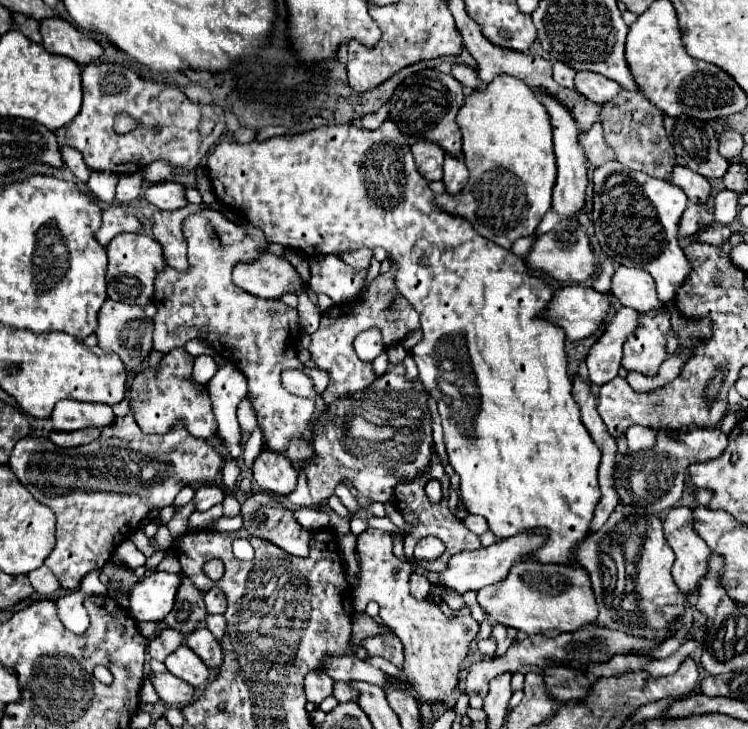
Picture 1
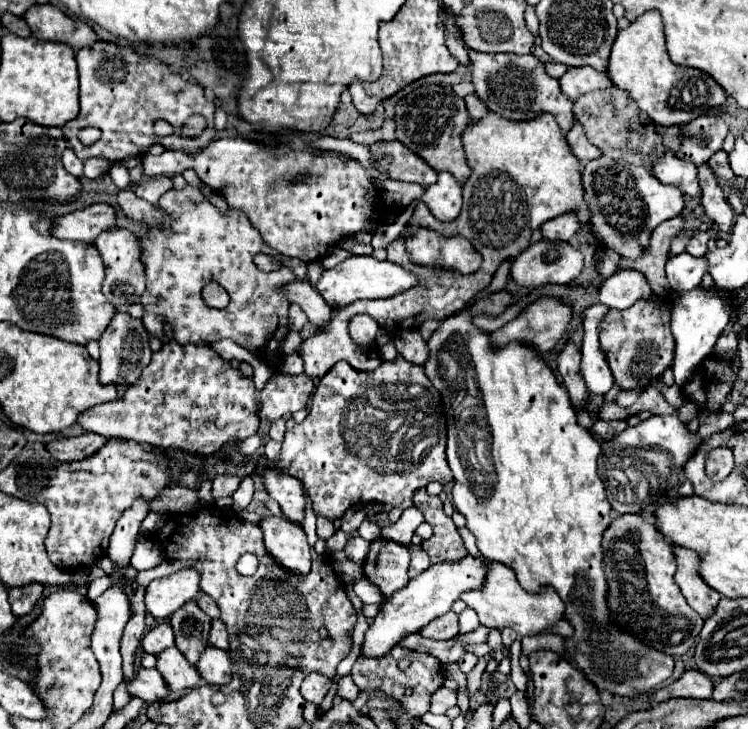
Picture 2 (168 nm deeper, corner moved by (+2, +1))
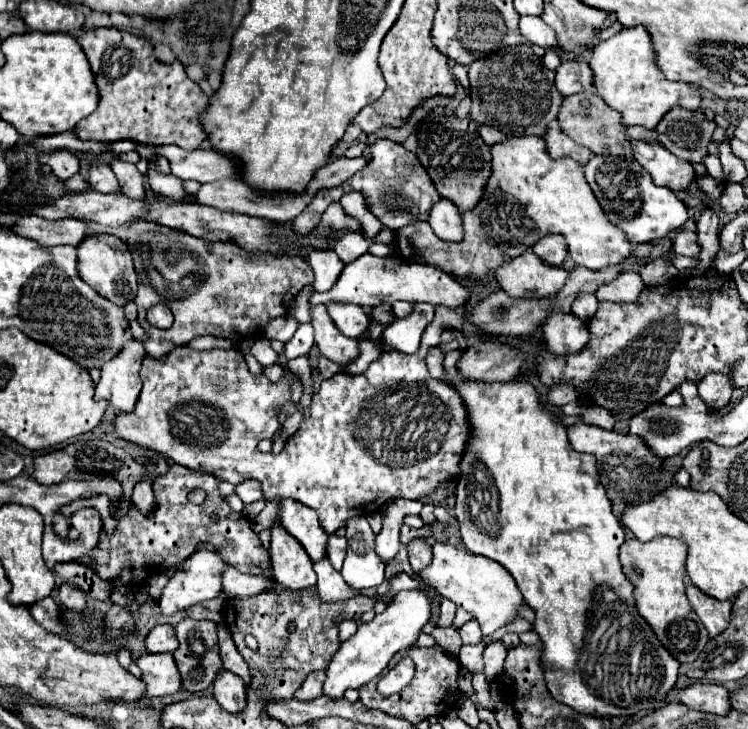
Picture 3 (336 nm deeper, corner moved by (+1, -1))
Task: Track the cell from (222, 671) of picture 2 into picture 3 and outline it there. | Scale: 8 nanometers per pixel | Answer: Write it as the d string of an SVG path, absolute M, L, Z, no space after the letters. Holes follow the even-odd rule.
M220 670L214 678L214 698L226 712L240 712L246 704L246 684L230 670Z

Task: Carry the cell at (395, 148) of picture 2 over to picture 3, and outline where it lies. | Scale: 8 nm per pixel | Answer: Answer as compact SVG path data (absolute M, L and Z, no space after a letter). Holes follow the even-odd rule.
M380 138L374 144L370 144L370 154L372 154L372 158L362 172L354 174L340 186L320 190L312 198L308 208L304 208L304 212L296 218L296 228L304 228L304 232L308 232L308 228L316 228L316 224L320 222L320 212L324 212L324 208L332 200L340 200L350 190L358 190L358 192L366 194L370 198L370 206L368 206L370 212L374 216L378 216L380 222L390 226L392 230L398 230L404 224L410 224L412 220L428 220L428 212L430 212L432 204L440 198L440 194L436 192L428 172L418 162L418 158L404 146L400 146L392 140L386 140L386 138Z

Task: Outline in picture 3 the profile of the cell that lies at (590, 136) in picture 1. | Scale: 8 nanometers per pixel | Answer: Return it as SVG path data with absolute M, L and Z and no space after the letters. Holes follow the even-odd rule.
M554 120L552 124L548 124L548 136L544 140L548 144L548 154L552 158L566 158L568 156L568 158L576 160L578 164L586 164L592 158L592 150L586 148L586 146L576 144L570 136L566 136L560 130L558 120Z

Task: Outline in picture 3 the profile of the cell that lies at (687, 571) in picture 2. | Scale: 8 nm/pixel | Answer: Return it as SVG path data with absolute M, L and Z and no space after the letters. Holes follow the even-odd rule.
M686 584L686 596L710 636L718 636L730 620L732 602L730 600L716 600L704 592L700 592L694 584Z

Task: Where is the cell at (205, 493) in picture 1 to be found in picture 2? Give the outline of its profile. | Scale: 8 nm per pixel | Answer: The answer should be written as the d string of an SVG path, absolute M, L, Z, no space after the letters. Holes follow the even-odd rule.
M215 476L213 478L213 496L221 498L221 496L233 496L233 492L239 488L241 484L241 476Z

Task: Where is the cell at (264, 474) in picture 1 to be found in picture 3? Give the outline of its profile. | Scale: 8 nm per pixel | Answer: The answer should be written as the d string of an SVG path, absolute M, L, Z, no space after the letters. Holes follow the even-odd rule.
M292 498L280 500L280 524L304 546L308 556L318 562L326 556L328 534L320 528L316 512Z

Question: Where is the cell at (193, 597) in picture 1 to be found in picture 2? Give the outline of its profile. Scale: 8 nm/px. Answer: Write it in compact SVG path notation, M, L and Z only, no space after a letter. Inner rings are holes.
M191 600L171 616L171 626L175 632L175 646L185 654L191 666L197 666L199 654L209 646L211 618L199 610L195 600Z

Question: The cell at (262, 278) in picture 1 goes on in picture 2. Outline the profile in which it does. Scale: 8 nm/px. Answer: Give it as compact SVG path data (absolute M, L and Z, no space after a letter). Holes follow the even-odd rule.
M295 280L295 282L287 284L285 296L289 302L295 302L303 308L309 322L313 326L317 326L317 330L323 330L323 326L327 326L327 322L331 320L333 308L327 306L327 302L321 298L321 294L315 288L311 288L309 282Z

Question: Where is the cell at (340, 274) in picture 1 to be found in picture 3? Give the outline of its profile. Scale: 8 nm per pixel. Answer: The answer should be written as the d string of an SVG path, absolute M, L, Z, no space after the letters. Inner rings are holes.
M364 254L354 262L346 264L340 272L336 284L328 292L314 292L310 296L310 304L330 304L330 302L350 302L362 308L374 308L378 304L394 304L396 300L406 300L412 304L444 304L448 308L462 306L470 298L468 290L448 276L446 272L428 266L428 264L408 264L400 258L378 258L372 254Z

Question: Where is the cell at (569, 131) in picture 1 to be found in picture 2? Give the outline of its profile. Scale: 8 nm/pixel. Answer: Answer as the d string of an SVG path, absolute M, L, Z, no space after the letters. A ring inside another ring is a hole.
M563 214L559 218L553 218L541 226L541 238L543 240L561 240L569 242L569 238L579 230L579 222L575 220L573 214Z

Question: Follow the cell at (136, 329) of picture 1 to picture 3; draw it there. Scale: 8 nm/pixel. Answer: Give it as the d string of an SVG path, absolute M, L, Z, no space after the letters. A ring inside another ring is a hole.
M128 340L124 348L100 368L102 378L96 386L94 396L104 396L112 400L110 404L116 408L116 412L130 412L142 390L142 380L138 372L144 356L144 344L138 340Z

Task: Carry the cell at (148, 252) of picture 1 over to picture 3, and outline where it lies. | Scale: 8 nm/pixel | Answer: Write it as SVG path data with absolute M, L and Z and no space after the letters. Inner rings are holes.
M90 236L78 246L78 268L84 278L100 296L106 296L118 306L124 306L136 298L138 282L128 244L122 240L108 240L106 236Z

